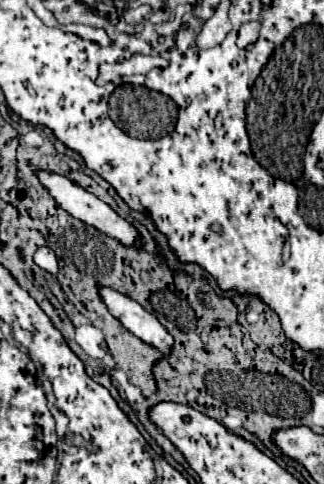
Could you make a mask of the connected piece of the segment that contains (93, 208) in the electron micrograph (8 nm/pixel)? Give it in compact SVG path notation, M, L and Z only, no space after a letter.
M35 170L35 176L37 176L39 182L47 188L47 192L55 198L55 202L57 202L67 214L71 214L73 218L77 218L77 220L81 220L81 222L85 222L85 224L97 228L99 232L103 232L103 234L107 234L107 236L117 238L117 240L119 240L121 244L125 244L125 246L131 246L131 244L135 242L135 238L139 236L137 230L135 230L127 220L119 218L103 200L99 200L95 194L87 192L85 188L77 186L77 184L71 182L69 178L61 176L61 174L55 174L55 172L47 172L47 170Z

